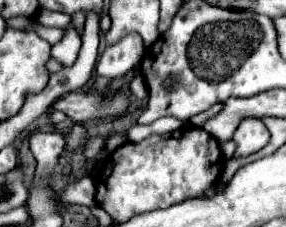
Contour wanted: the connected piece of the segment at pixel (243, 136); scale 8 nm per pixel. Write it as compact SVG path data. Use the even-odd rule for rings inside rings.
M244 118L238 126L238 130L234 132L232 140L236 142L236 152L232 158L244 158L244 156L258 152L260 148L264 148L268 144L268 132L266 132L262 120Z

